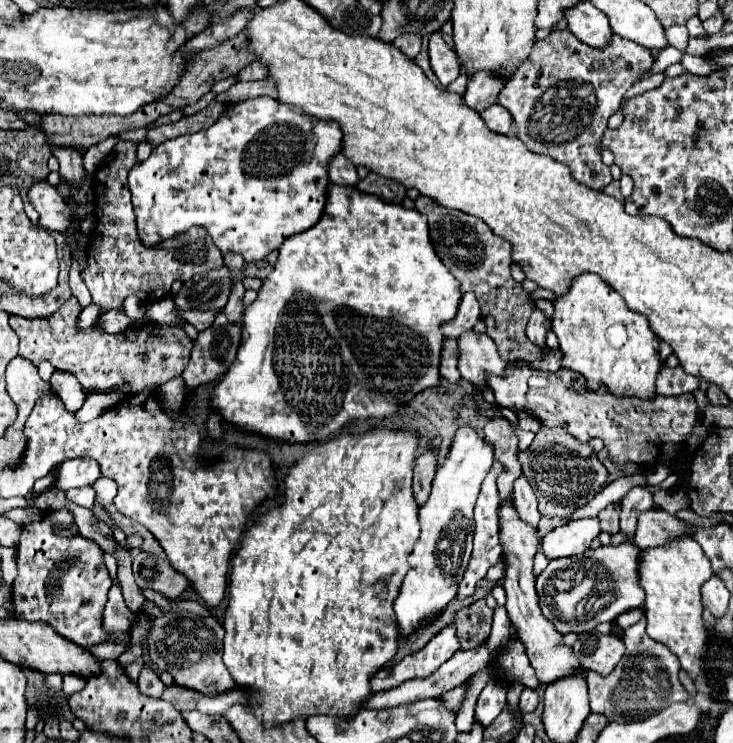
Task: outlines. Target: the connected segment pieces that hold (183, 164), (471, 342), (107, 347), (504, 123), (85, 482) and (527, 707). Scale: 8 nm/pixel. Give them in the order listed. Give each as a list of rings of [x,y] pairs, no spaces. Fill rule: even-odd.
[[[258,96],[258,98],[248,98],[248,100],[242,100],[242,102],[236,102],[236,104],[228,104],[226,110],[220,114],[220,118],[212,126],[208,126],[208,128],[204,128],[200,132],[194,132],[194,134],[186,134],[186,136],[162,142],[160,146],[156,146],[152,150],[148,160],[136,162],[132,166],[132,170],[128,172],[128,186],[130,186],[130,192],[132,192],[132,204],[134,204],[138,234],[140,234],[140,238],[142,238],[142,242],[146,246],[154,246],[154,244],[158,244],[158,242],[162,242],[166,238],[172,238],[172,236],[176,236],[180,232],[186,232],[192,226],[200,226],[212,236],[216,248],[222,254],[240,254],[246,262],[260,262],[270,252],[278,250],[280,244],[288,236],[304,232],[304,230],[312,228],[320,220],[320,216],[324,212],[324,204],[326,204],[326,186],[330,182],[326,166],[328,166],[328,160],[342,150],[340,144],[342,144],[342,132],[336,126],[336,122],[314,120],[312,116],[306,116],[300,108],[288,106],[288,104],[278,104],[274,98]]]
[[[466,330],[464,334],[458,336],[458,348],[460,348],[460,358],[458,358],[458,370],[462,378],[470,380],[478,390],[486,384],[484,372],[492,374],[502,374],[506,362],[498,356],[496,344],[490,336],[478,334],[474,330]]]
[[[74,298],[66,300],[66,304],[48,318],[22,318],[12,314],[10,326],[20,338],[20,356],[32,360],[36,366],[42,360],[50,360],[54,368],[72,372],[82,384],[84,392],[104,392],[122,384],[132,386],[132,394],[142,392],[144,388],[152,388],[164,384],[176,376],[180,376],[190,360],[192,340],[180,326],[136,326],[126,328],[120,334],[106,334],[96,328],[76,330],[76,320],[80,314],[80,306]],[[148,352],[148,362],[140,360],[140,354]]]
[[[492,104],[492,108],[486,108],[484,112],[480,112],[480,116],[492,132],[498,132],[498,134],[510,134],[512,132],[512,128],[510,128],[512,116],[500,104]]]
[[[90,458],[66,460],[56,468],[56,480],[54,480],[52,488],[66,492],[70,488],[90,486],[98,478],[100,478],[100,470],[94,460],[90,460]]]
[[[526,688],[526,690],[522,692],[522,696],[520,696],[520,712],[522,712],[522,714],[532,712],[536,706],[538,706],[538,694],[536,694],[536,690]]]

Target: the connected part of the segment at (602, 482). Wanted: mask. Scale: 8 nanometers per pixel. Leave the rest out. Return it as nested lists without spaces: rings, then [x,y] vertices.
[[[540,428],[530,448],[526,448],[518,460],[524,476],[538,496],[538,510],[542,516],[570,516],[574,508],[588,504],[608,484],[610,476],[588,444],[578,442],[560,428]]]

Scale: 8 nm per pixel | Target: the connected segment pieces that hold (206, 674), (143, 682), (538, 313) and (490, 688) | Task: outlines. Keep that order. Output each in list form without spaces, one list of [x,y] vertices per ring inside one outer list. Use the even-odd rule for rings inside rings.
[[[148,602],[146,612],[154,618],[152,634],[146,640],[148,656],[158,672],[170,672],[176,684],[200,690],[202,694],[224,692],[234,686],[232,676],[228,676],[228,668],[222,662],[222,624],[208,616],[194,616],[192,612],[162,612],[154,602]]]
[[[142,666],[142,672],[140,672],[140,676],[138,676],[138,688],[140,688],[140,692],[144,692],[146,696],[160,698],[160,696],[162,696],[162,690],[164,690],[164,684],[162,684],[160,676],[158,676],[150,666]]]
[[[534,308],[532,316],[530,316],[530,320],[528,320],[528,328],[526,328],[528,338],[530,338],[532,342],[536,342],[538,346],[544,346],[544,342],[546,342],[546,332],[548,332],[548,330],[550,330],[550,318],[548,318],[542,310]]]
[[[490,680],[478,696],[474,718],[482,726],[488,726],[506,708],[506,694],[508,694],[508,684]]]

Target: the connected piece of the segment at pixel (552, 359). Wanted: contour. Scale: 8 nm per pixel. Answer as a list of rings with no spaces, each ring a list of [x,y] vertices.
[[[550,352],[550,354],[548,354],[544,360],[534,362],[532,366],[534,366],[534,368],[548,370],[548,372],[556,372],[556,370],[560,370],[560,360],[562,360],[562,358],[556,358],[556,352]]]

